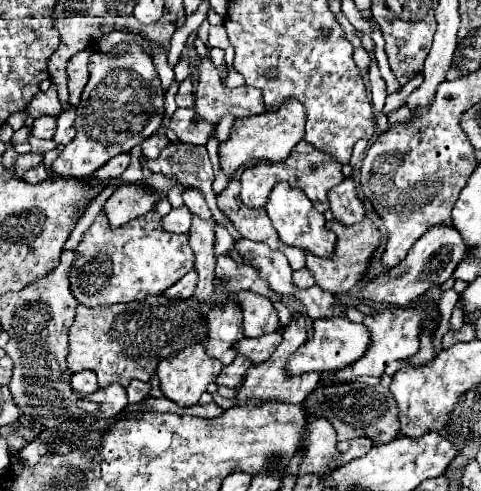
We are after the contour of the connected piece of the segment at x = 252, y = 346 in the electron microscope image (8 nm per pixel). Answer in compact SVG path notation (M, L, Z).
M280 329L270 335L260 337L260 339L240 339L240 341L236 341L236 353L244 355L246 359L250 359L250 363L256 365L272 355L272 351L280 343L280 339L282 339Z

